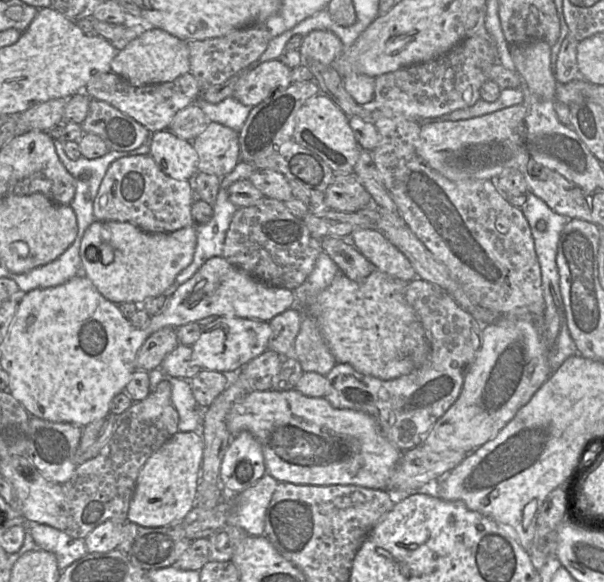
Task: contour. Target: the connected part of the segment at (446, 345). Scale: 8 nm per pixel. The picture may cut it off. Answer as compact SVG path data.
M414 278L407 283L405 298L420 319L430 345L430 354L423 365L408 375L383 380L362 373L349 363L337 363L326 375L329 388L325 395L335 408L361 411L374 417L383 434L402 452L421 445L435 422L459 398L464 380L481 349L485 327L461 308L446 290L421 278Z

